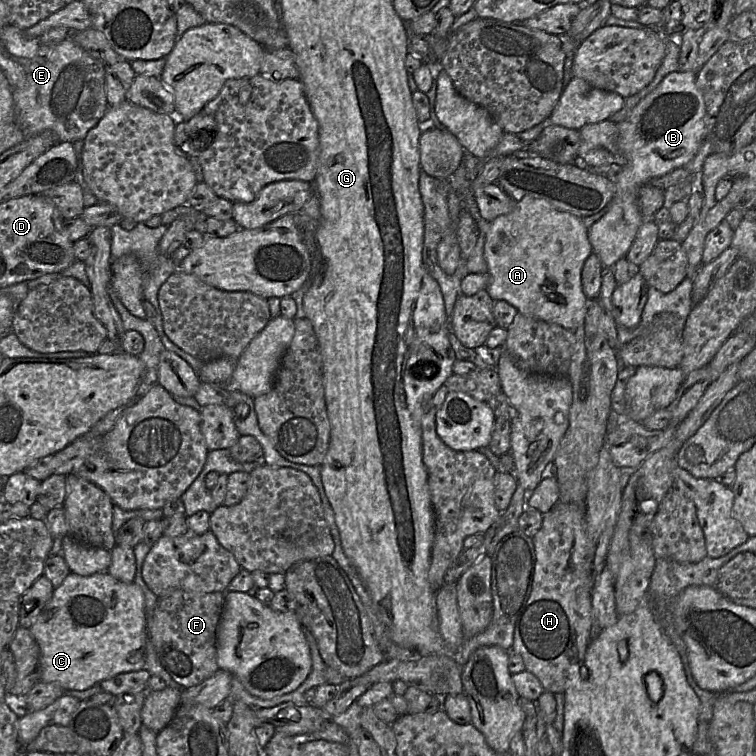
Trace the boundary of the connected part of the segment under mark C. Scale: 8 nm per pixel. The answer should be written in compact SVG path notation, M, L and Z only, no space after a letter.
M70 572L63 583L55 588L51 600L38 616L36 622L29 629L40 648L40 681L56 684L65 691L83 691L96 684L111 679L121 673L129 673L144 669L146 663L146 645L148 639L147 619L145 615L145 597L142 589L135 582L124 583L117 580L108 572L100 572L91 576L80 576Z

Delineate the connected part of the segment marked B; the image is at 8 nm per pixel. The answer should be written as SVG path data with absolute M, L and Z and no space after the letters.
M697 71L669 73L652 92L632 109L625 120L617 123L618 145L625 158L625 163L614 176L616 191L612 201L607 205L607 212L588 229L588 238L593 252L599 256L605 267L613 267L619 259L627 255L637 231L644 221L638 205L641 187L672 170L683 168L696 155L706 139L706 106L696 80Z

